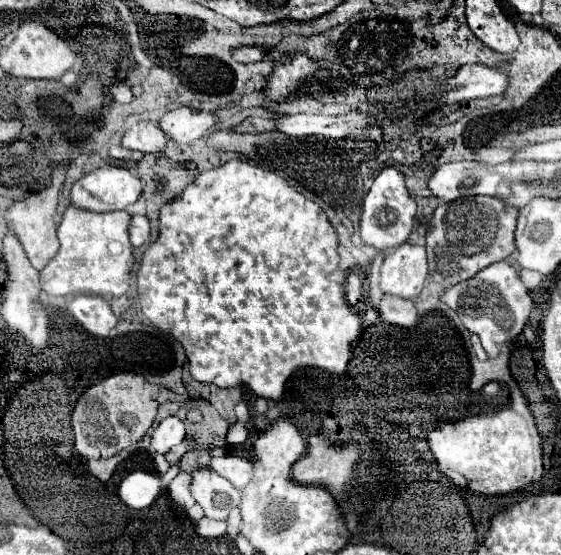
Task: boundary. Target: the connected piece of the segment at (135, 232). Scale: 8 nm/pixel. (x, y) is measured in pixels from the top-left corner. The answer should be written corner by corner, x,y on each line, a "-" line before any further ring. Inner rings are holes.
135,215
131,221
131,243
133,247
145,247
149,245
149,237
151,237
151,227
149,227
149,219
143,215

